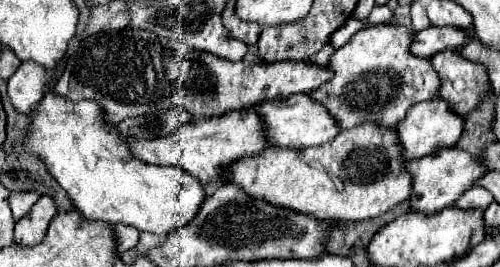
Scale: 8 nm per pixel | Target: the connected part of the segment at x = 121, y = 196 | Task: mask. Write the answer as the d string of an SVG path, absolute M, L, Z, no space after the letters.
M47 83L45 89L47 91L43 99L37 103L31 115L23 151L45 165L47 173L67 191L69 199L87 221L103 221L109 225L125 223L137 227L139 231L169 233L187 225L195 217L201 201L205 199L205 189L197 179L189 177L189 173L177 167L153 167L145 161L139 161L133 153L129 153L131 149L125 145L125 141L115 131L109 131L105 113L97 103L93 101L75 103L55 93L53 83Z

